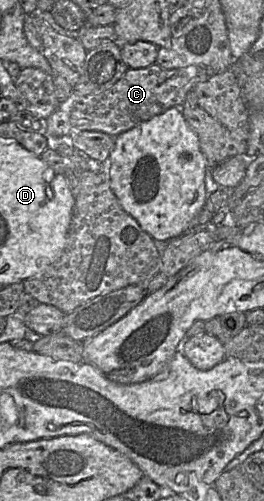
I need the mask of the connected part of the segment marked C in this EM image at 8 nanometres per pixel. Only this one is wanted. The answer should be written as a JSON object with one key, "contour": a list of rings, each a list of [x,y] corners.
{"contour":[[[154,63],[146,68],[128,68],[109,89],[99,94],[81,95],[72,92],[45,120],[46,135],[72,136],[82,131],[100,131],[111,136],[135,127],[171,107],[181,107],[196,83],[209,77],[197,67],[165,69]]]}

